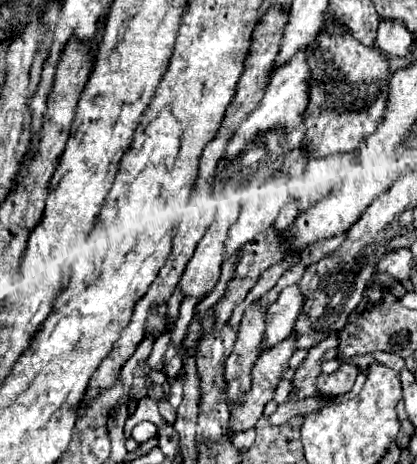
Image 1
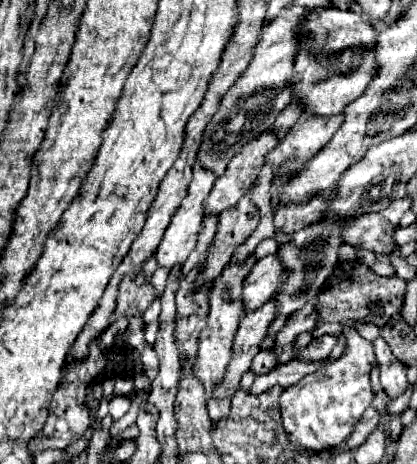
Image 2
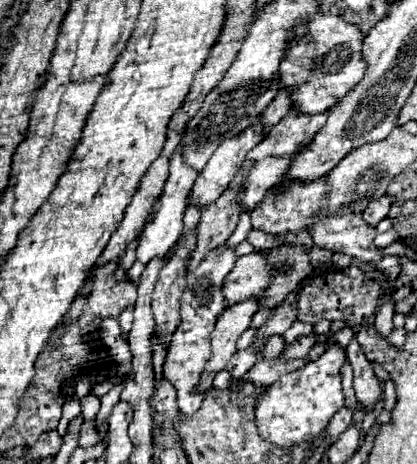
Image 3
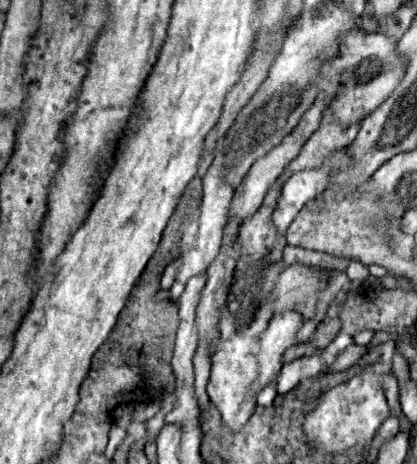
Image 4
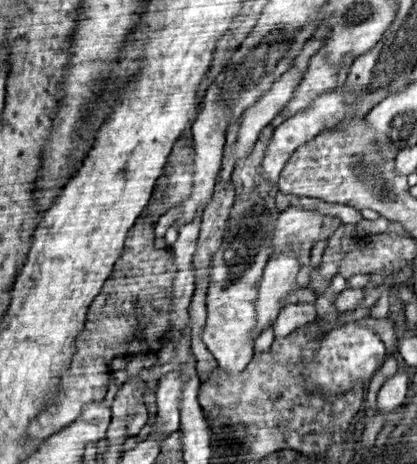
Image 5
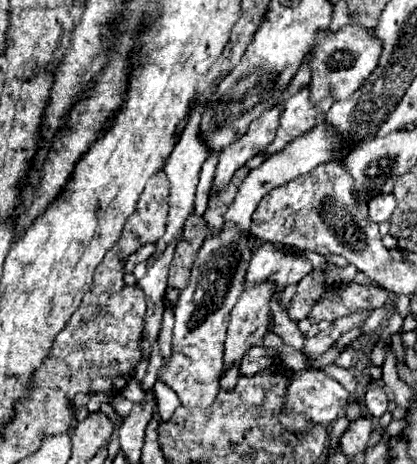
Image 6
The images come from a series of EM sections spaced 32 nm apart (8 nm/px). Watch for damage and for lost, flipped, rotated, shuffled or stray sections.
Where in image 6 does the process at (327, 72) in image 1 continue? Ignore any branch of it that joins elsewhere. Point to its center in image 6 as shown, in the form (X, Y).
(341, 63)

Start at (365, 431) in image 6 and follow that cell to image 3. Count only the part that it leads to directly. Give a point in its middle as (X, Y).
(343, 448)

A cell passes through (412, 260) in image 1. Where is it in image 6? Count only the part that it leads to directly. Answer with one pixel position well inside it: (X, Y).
(322, 212)

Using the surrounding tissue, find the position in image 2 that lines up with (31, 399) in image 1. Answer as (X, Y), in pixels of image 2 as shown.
(7, 376)

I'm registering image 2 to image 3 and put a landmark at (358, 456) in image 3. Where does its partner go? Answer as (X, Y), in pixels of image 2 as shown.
(387, 453)

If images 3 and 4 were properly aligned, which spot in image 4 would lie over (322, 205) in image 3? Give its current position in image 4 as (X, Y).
(358, 218)

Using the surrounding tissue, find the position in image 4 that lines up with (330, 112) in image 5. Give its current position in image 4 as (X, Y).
(339, 167)

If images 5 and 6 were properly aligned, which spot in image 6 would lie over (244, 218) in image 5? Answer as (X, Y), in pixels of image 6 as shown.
(213, 259)

